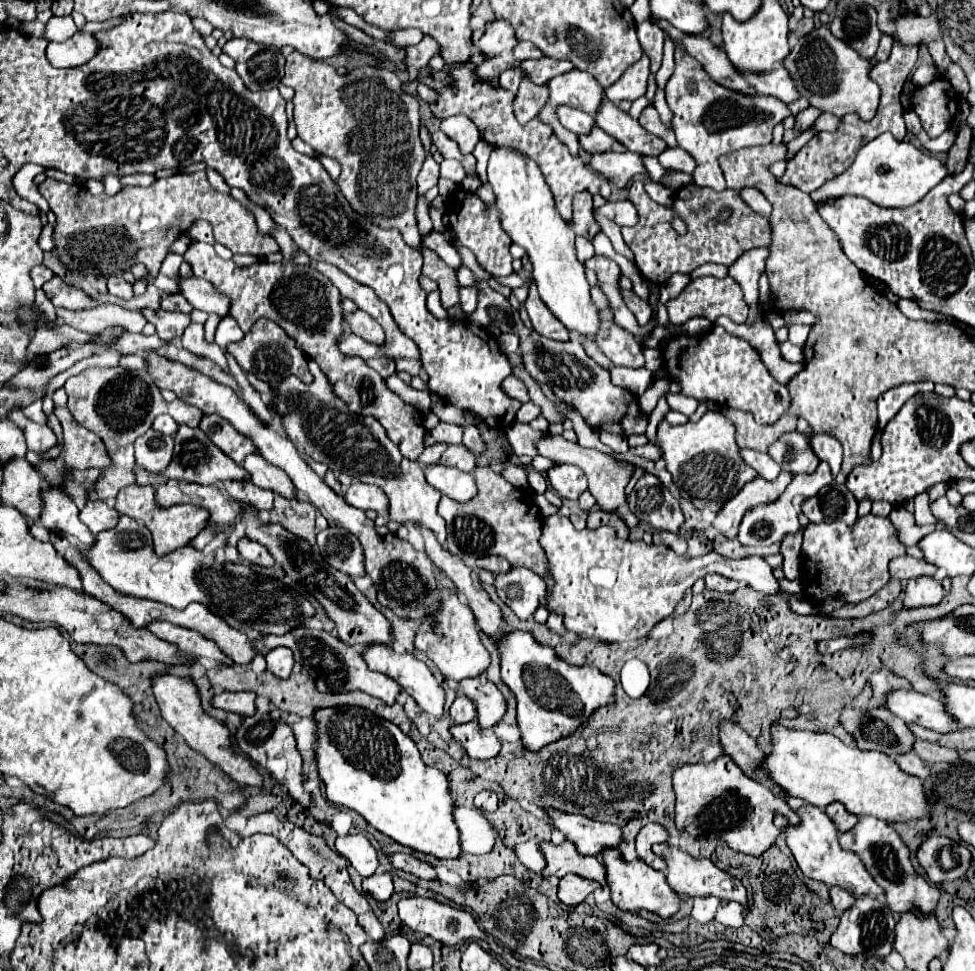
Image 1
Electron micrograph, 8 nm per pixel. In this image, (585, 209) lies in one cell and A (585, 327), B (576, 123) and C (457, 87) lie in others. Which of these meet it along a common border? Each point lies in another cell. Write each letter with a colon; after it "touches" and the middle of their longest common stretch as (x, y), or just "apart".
A: touches (571, 228)
B: apart
C: touches (572, 203)

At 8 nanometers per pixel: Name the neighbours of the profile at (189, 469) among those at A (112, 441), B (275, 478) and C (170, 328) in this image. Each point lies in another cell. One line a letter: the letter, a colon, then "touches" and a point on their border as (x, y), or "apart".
A: touches (188, 425)
B: touches (246, 471)
C: apart

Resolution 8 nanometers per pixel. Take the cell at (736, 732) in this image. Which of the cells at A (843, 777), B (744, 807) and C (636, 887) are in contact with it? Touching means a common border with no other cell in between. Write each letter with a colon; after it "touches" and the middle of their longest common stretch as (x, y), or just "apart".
A: touches (764, 768)
B: touches (743, 770)
C: apart

